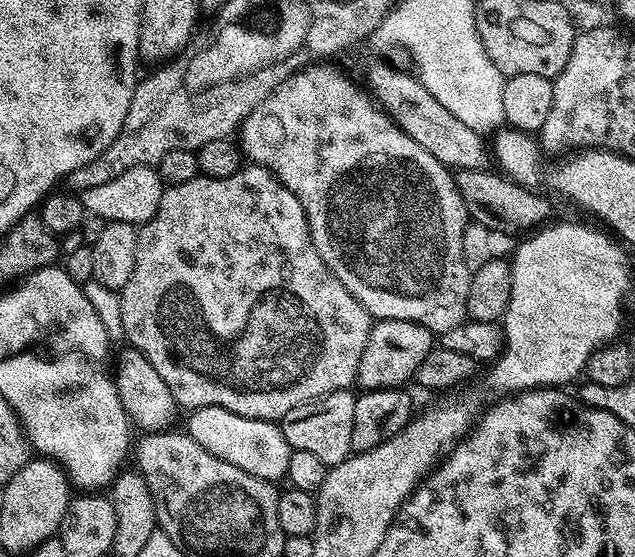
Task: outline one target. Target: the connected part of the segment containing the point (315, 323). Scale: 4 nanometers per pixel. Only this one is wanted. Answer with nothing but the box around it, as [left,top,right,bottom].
[117,165,372,421]

